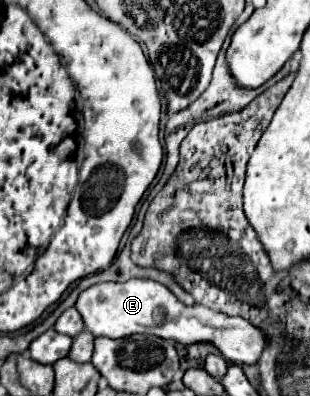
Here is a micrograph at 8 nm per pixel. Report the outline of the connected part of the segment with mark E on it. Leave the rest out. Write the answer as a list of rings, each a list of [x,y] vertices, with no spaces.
[[[154,280],[94,284],[80,292],[76,310],[82,314],[84,326],[94,336],[124,338],[130,334],[154,334],[182,344],[212,342],[220,350],[220,354],[234,364],[256,364],[268,342],[266,332],[254,328],[254,324],[250,324],[248,320],[214,312],[206,306],[184,306],[166,286]]]

